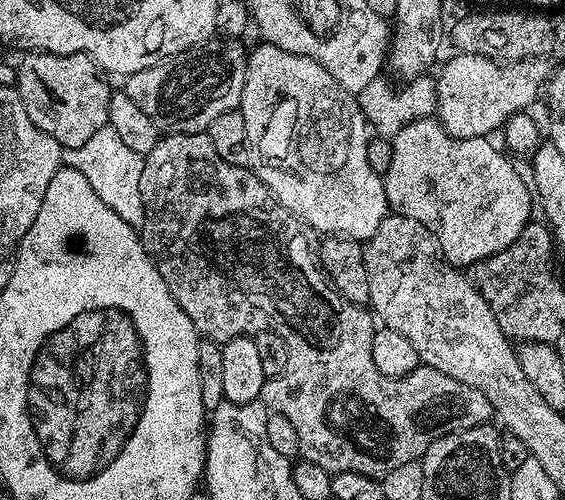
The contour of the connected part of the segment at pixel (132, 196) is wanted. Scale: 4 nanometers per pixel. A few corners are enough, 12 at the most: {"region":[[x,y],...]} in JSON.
{"region":[[111,126],[62,164],[84,174],[97,197],[142,228],[144,156]]}

